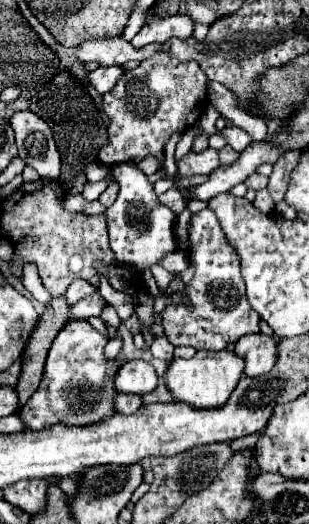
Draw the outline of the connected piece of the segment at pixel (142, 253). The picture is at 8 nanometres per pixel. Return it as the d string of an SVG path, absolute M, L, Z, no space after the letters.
M135 162L113 166L113 176L119 182L119 196L115 204L103 212L107 220L109 246L117 264L141 274L159 266L167 254L175 252L175 214L159 202L153 186L147 182L147 176L137 170Z

